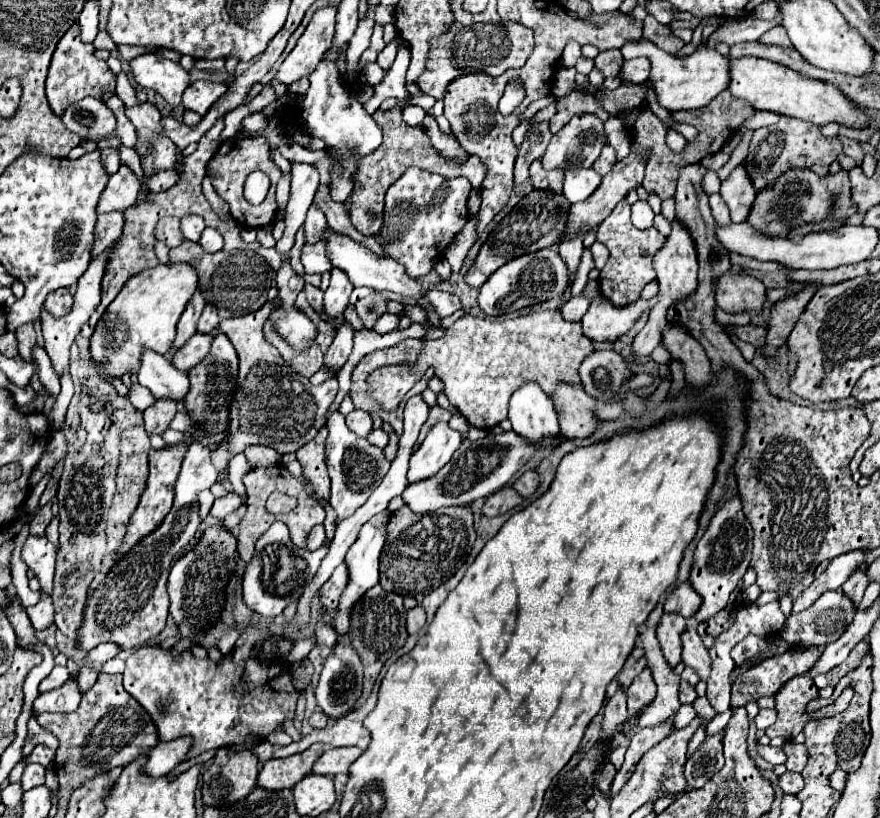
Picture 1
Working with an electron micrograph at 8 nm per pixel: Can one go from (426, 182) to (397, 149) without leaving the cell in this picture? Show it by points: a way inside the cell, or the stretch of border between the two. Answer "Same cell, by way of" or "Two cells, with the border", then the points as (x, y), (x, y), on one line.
Two cells, with the border (381, 236), (387, 190), (402, 177), (406, 169), (416, 166), (426, 171), (445, 175), (447, 179), (464, 176), (470, 180), (473, 188)

